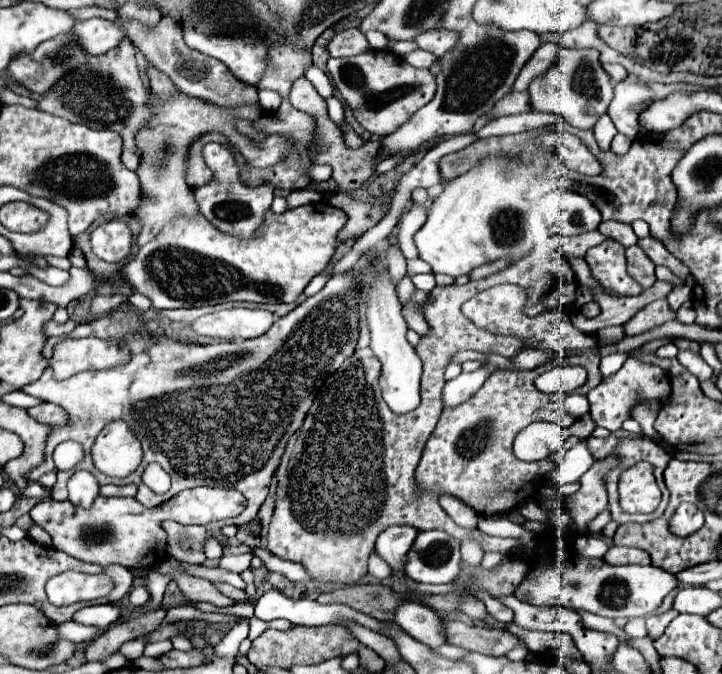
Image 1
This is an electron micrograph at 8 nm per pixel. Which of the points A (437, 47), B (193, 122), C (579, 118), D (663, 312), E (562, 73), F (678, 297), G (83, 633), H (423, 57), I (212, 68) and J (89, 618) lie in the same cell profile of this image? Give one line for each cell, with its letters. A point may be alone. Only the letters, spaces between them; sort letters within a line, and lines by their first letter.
A
B
C E
D
F
G
H
I
J

